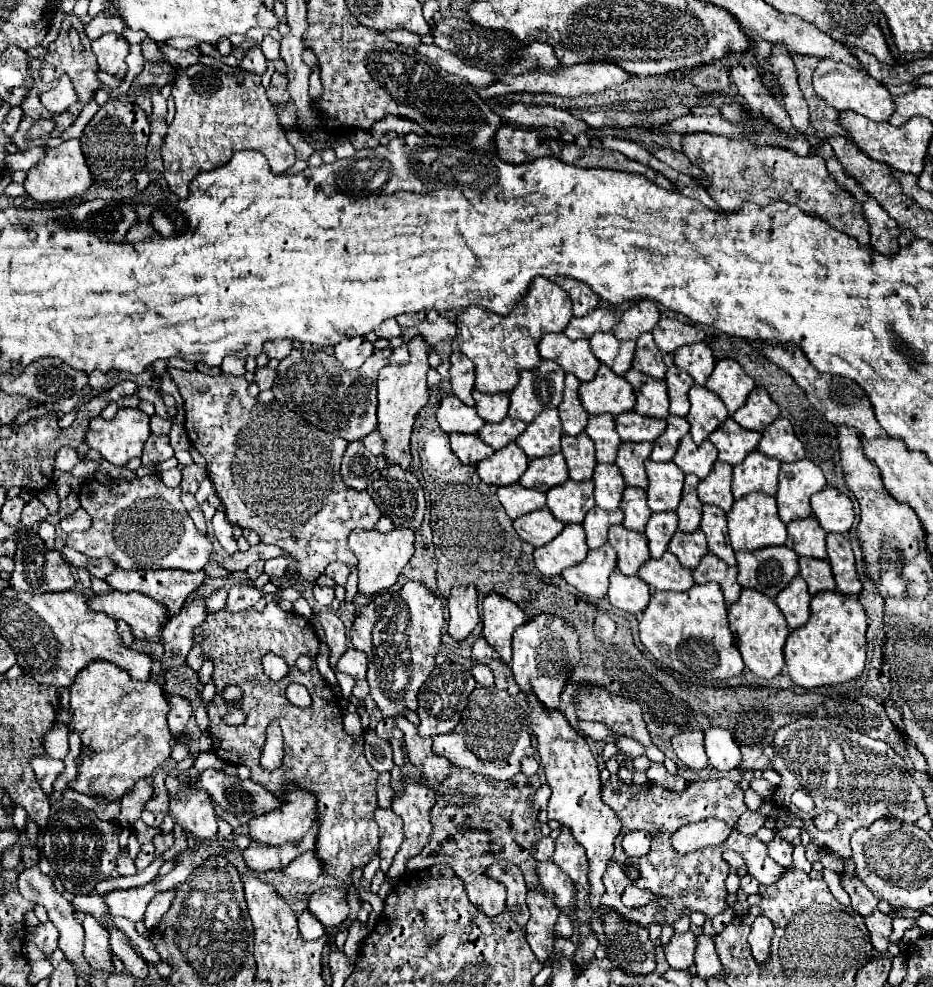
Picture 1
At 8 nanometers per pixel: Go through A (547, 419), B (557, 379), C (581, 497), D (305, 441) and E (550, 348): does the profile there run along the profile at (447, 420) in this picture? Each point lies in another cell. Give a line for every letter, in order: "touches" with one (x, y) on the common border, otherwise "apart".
A: apart
B: apart
C: apart
D: apart
E: apart

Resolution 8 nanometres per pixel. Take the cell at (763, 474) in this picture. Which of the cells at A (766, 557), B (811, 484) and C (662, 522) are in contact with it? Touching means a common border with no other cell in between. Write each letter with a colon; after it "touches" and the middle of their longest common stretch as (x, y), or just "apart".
A: apart
B: touches (778, 479)
C: apart

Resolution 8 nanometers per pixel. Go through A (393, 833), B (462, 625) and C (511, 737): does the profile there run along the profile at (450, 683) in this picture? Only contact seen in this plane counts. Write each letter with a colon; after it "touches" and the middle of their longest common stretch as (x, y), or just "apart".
A: apart
B: apart
C: touches (460, 715)

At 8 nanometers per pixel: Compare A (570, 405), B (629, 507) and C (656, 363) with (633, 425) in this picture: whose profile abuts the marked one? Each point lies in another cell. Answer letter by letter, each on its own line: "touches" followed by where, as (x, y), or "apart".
A: apart
B: apart
C: apart

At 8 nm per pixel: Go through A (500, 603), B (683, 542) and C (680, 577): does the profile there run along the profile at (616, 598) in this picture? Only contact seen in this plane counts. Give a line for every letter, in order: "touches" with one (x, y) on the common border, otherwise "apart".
A: apart
B: apart
C: touches (645, 582)

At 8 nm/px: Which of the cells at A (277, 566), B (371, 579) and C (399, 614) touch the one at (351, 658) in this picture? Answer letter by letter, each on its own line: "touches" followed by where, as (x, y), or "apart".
A: apart
B: apart
C: touches (366, 658)

